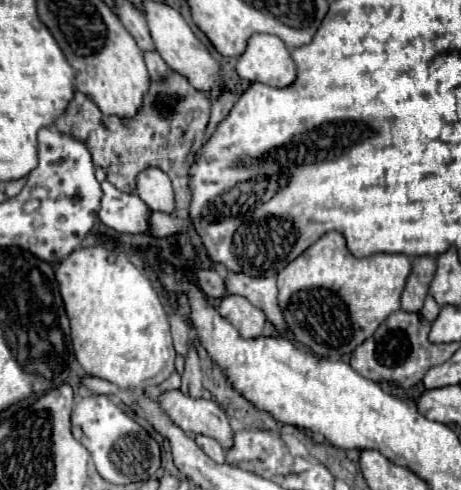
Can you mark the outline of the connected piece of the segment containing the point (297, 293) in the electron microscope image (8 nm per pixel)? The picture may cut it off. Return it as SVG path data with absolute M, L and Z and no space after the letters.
M339 232L323 234L277 274L279 304L295 338L323 358L347 358L379 324L399 310L399 298L411 272L405 254L355 258Z

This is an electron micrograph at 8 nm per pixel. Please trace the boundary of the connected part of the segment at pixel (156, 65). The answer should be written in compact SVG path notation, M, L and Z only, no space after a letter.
M147 50L143 52L143 56L145 56L145 64L147 64L151 80L163 80L163 76L167 76L169 72L169 66L165 64L165 60L155 50Z

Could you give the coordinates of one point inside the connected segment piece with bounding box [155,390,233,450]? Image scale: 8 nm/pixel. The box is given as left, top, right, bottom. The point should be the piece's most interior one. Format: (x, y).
(196, 415)

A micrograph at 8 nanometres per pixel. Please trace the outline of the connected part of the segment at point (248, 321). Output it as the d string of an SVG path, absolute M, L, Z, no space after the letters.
M227 296L219 304L219 314L239 330L239 336L245 340L259 338L263 334L265 316L243 296Z

